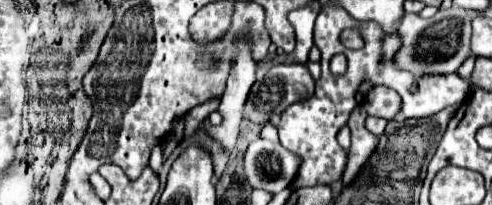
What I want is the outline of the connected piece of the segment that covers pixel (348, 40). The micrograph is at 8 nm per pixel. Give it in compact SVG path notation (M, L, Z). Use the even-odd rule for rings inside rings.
M356 29L342 31L340 41L342 41L342 45L348 47L348 49L362 49L362 45L364 45L364 41L362 41L362 37L360 37L360 33L358 33Z

